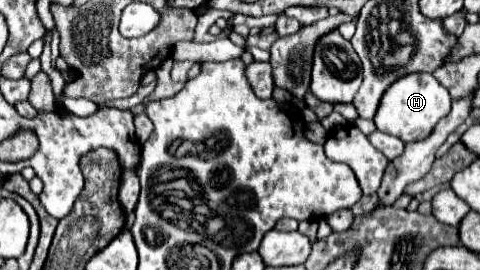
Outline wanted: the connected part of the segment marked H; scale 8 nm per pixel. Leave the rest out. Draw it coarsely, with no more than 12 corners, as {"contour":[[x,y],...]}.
{"contour":[[431,73],[397,79],[375,125],[403,143],[427,139],[449,113]]}

